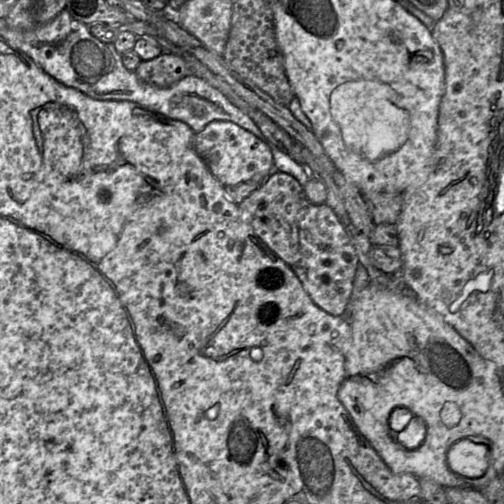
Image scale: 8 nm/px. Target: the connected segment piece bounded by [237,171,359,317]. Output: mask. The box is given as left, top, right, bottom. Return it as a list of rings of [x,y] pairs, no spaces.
[[[278,171],[237,204],[244,221],[292,268],[316,306],[336,317],[343,317],[352,309],[352,290],[359,260],[347,228],[328,205],[311,203],[297,179]]]

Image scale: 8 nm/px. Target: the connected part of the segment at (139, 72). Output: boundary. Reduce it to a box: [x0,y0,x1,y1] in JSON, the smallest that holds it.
[135,52,191,88]

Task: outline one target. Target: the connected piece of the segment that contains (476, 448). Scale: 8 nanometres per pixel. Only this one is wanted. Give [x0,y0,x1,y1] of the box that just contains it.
[446,439,489,478]

